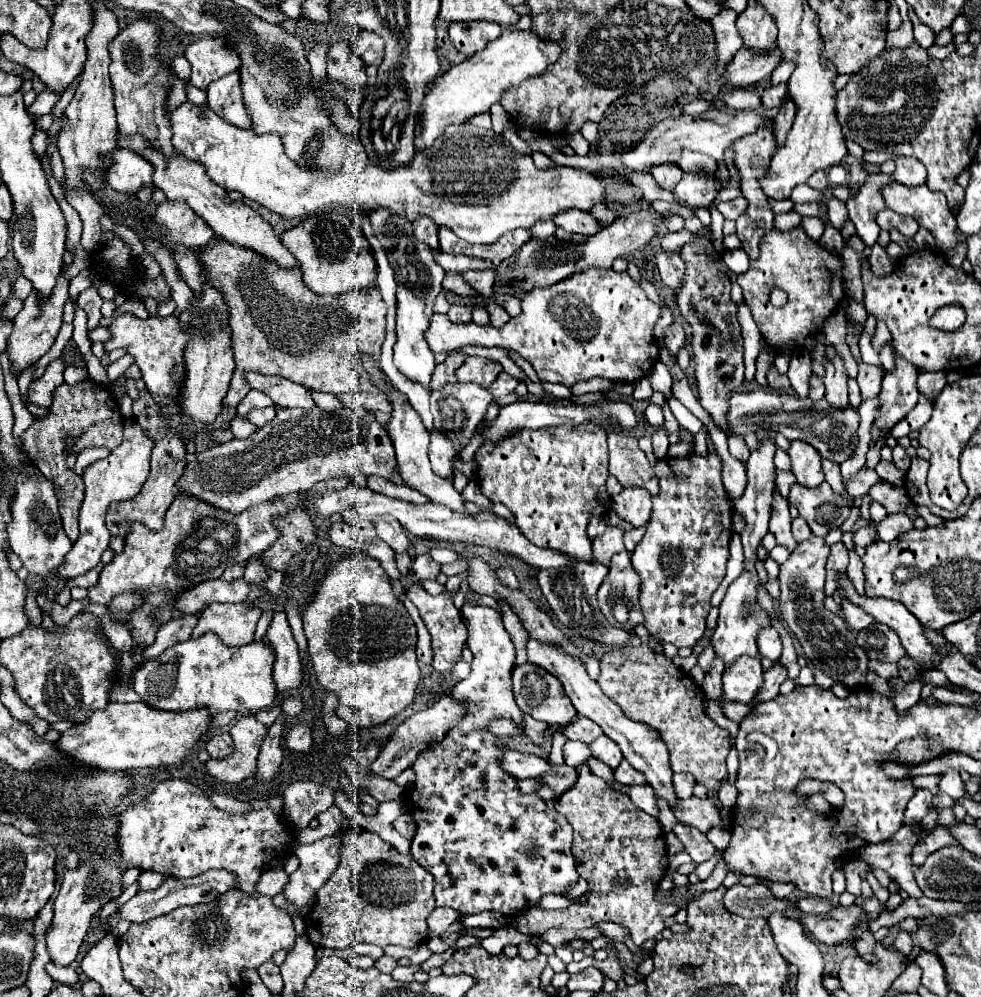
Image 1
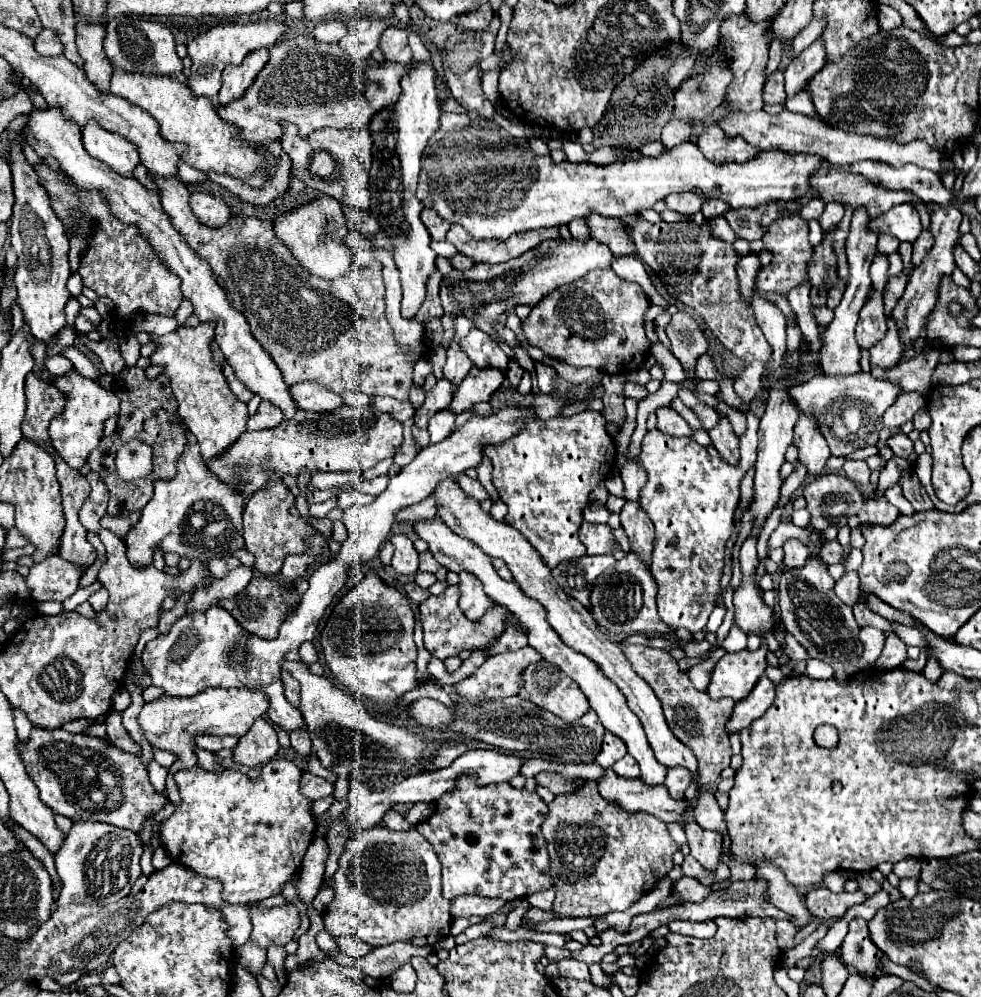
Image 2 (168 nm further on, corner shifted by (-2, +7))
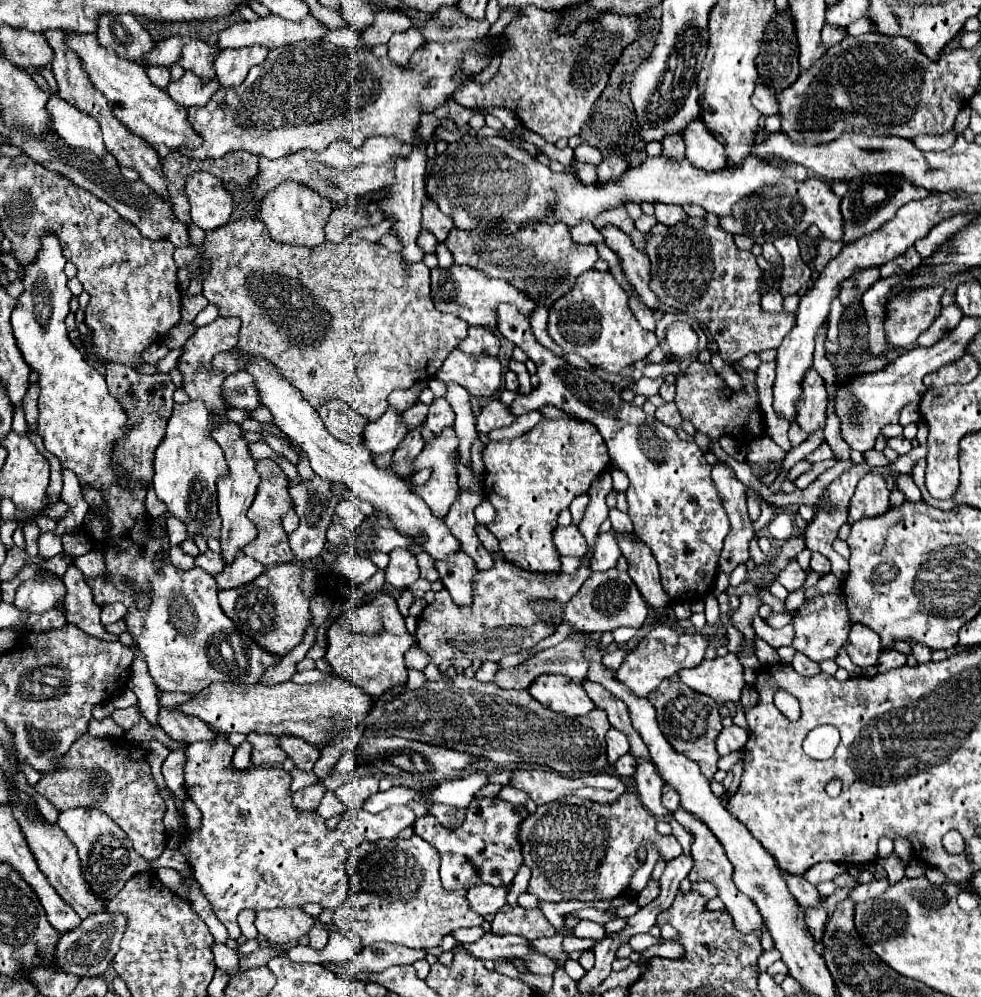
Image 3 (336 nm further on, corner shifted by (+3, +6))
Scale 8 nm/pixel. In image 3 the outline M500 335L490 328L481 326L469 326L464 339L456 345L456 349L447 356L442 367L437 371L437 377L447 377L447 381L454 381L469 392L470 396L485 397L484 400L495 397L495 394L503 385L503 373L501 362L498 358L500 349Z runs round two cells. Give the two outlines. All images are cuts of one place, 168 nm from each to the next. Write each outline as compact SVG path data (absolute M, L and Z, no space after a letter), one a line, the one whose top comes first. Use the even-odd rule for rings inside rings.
M469 326L464 339L456 345L456 349L477 358L479 355L498 357L500 335L490 328Z
M454 349L442 367L437 371L437 377L447 377L469 392L470 396L485 397L484 400L495 397L503 385L503 373L498 357L482 356L477 358Z

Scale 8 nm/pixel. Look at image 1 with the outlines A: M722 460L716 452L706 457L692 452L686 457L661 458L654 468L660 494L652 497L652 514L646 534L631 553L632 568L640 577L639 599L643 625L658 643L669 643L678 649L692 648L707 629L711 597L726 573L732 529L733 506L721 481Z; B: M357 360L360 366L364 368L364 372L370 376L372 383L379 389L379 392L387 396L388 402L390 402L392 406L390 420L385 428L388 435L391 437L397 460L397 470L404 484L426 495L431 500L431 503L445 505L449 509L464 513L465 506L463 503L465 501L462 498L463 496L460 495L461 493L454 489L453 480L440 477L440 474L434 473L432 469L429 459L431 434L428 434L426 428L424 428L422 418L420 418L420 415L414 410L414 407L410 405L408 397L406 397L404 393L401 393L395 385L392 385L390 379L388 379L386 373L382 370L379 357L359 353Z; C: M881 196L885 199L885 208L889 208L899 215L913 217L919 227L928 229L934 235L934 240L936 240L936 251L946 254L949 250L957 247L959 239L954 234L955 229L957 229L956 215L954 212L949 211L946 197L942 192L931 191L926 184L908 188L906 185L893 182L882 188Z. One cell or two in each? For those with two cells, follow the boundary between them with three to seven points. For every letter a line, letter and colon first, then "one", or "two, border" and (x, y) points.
A: one
B: one
C: one

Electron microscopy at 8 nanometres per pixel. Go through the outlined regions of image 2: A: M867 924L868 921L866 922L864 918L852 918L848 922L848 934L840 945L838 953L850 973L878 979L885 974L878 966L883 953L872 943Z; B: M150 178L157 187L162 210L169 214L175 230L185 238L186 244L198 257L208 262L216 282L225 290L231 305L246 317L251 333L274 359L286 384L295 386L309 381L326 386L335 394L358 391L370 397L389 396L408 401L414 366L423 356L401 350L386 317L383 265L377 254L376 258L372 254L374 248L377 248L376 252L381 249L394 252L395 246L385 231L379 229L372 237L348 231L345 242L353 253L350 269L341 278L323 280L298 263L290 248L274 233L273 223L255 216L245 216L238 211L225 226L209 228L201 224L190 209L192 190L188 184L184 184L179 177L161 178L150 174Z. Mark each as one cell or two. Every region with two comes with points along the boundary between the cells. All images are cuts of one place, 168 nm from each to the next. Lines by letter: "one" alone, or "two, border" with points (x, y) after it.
A: one
B: one

